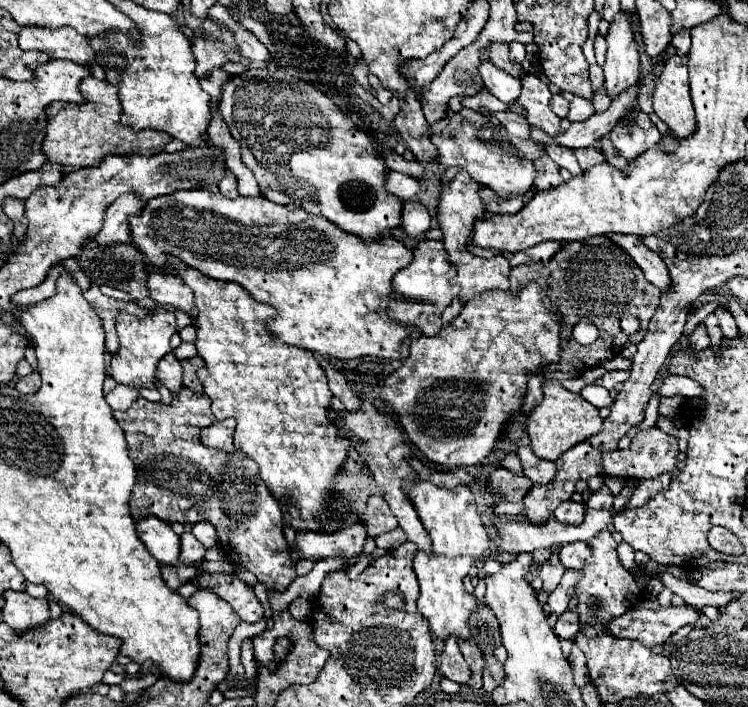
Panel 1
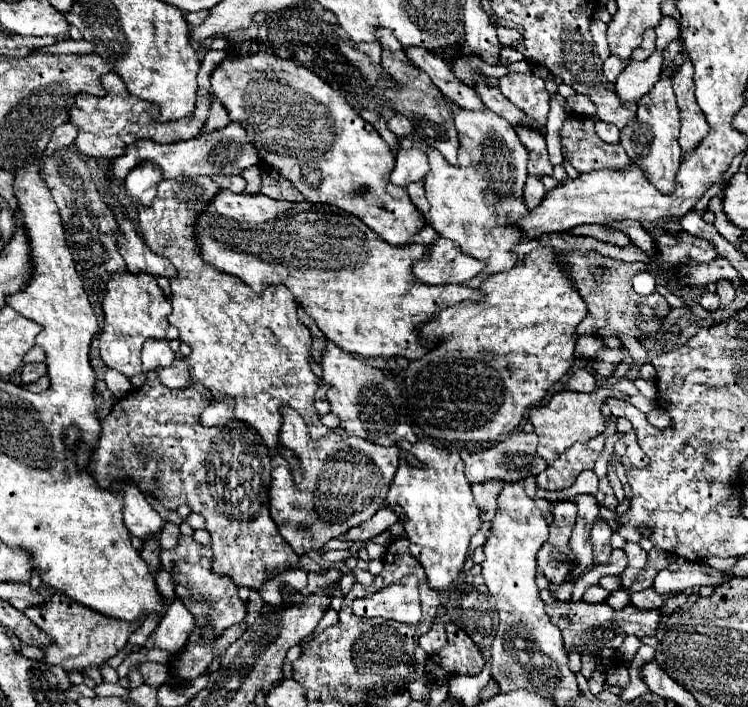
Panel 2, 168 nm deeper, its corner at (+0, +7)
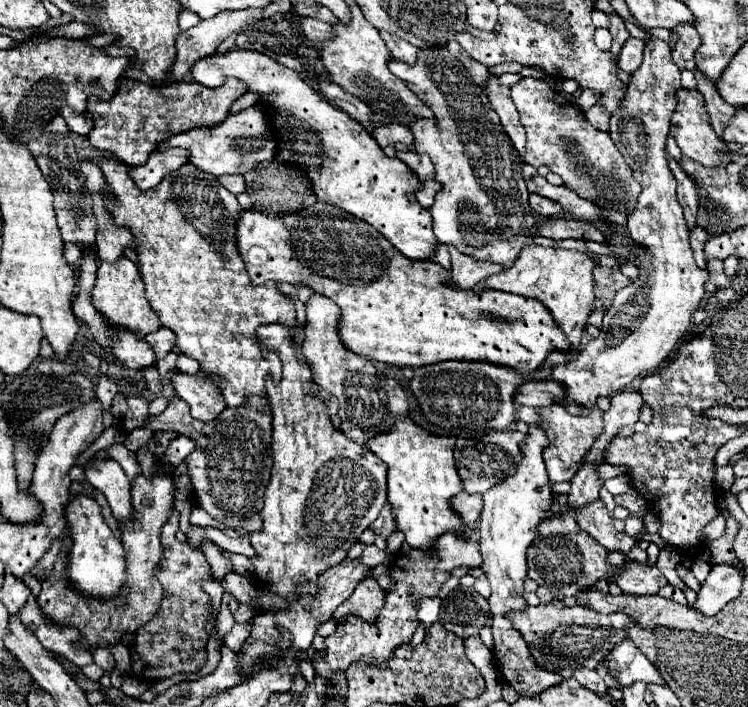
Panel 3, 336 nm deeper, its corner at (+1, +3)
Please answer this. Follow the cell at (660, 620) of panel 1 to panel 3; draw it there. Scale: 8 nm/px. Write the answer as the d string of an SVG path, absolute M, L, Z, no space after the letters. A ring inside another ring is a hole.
M538 605L522 611L510 611L506 617L512 621L514 629L522 633L524 641L530 647L530 655L536 665L550 669L552 673L570 677L572 671L580 667L596 669L596 665L606 657L606 653L626 639L626 627L632 625L630 617L624 613L602 615L586 607L554 607L554 605Z

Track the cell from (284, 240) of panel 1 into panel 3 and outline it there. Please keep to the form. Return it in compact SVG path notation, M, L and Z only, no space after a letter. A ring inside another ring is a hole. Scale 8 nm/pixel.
M314 203L310 211L302 209L294 215L278 217L268 217L254 209L242 211L238 221L238 249L254 285L288 281L292 285L308 285L312 291L332 299L342 309L340 337L344 345L372 361L396 367L424 367L440 361L486 361L514 367L520 373L534 373L546 361L548 353L570 351L568 337L540 301L492 289L484 289L482 293L452 289L450 273L438 263L404 257L372 225L328 203Z

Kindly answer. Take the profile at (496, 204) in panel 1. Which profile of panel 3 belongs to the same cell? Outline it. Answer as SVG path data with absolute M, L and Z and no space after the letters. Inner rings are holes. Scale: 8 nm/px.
M530 195L530 207L542 215L542 217L568 217L568 213L562 209L562 205L558 205L556 201L550 201L546 197L538 197L538 195Z

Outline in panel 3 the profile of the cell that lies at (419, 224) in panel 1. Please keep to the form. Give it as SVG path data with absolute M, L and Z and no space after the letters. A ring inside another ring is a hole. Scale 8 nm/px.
M424 181L424 187L416 193L418 203L420 203L424 209L428 209L428 207L434 203L434 197L436 197L436 193L438 193L440 187L442 187L442 185L438 185L438 181Z

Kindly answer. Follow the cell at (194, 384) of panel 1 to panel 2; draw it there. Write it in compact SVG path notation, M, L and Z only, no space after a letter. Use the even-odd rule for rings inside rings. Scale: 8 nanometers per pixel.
M177 357L169 367L163 367L157 371L159 379L167 387L187 387L191 385L191 369L187 365L185 357Z

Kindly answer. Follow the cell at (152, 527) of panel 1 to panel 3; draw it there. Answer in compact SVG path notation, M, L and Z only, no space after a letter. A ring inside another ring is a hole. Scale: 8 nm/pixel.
M104 459L88 463L84 467L84 475L98 491L106 495L114 517L122 523L130 523L134 509L130 509L130 479L124 469L114 459Z

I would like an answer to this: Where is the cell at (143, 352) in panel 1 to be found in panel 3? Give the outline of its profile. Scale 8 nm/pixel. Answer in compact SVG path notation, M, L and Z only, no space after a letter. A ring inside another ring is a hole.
M120 257L116 263L100 263L92 289L92 303L106 319L110 319L110 325L114 329L128 329L142 337L146 333L156 332L161 327L159 320L156 323L154 319L154 315L158 313L154 313L150 303L146 301L144 283L140 279L138 267L128 257Z

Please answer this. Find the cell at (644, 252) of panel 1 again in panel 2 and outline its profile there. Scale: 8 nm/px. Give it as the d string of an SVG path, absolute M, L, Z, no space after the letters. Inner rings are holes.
M579 225L575 229L569 231L571 235L587 235L587 237L595 237L599 241L607 241L611 245L631 245L631 239L627 239L625 233L615 231L609 225Z

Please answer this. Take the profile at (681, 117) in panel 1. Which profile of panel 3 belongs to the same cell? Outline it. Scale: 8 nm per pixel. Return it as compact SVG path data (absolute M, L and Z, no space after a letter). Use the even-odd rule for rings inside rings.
M680 89L676 93L676 97L678 97L678 105L676 105L674 117L670 119L670 133L674 135L678 147L682 149L684 155L702 163L704 167L722 167L724 163L718 155L730 153L730 151L728 151L726 143L714 133L714 129L710 125L710 119L708 119L706 107L704 107L704 97L698 91L686 91L686 89Z

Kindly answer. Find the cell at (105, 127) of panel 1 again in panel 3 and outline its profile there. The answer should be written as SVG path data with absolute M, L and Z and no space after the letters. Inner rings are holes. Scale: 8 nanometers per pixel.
M228 79L222 87L210 89L204 87L196 81L178 81L178 83L170 83L170 85L146 85L140 81L122 81L118 83L118 93L110 99L110 101L100 101L98 97L90 97L88 99L88 115L94 119L94 129L88 135L88 141L100 149L106 155L112 155L120 161L124 161L130 167L138 167L144 165L148 161L148 155L154 151L154 145L170 139L176 133L184 133L188 129L194 127L210 127L210 125L218 125L222 123L222 117L228 115L232 103L242 97L246 93L246 85L238 79Z

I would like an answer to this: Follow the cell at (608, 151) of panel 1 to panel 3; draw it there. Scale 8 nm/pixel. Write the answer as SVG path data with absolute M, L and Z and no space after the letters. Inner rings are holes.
M592 105L586 113L586 119L600 131L606 131L608 129L608 121L610 121L610 113L606 113L606 109L602 109L602 105Z

